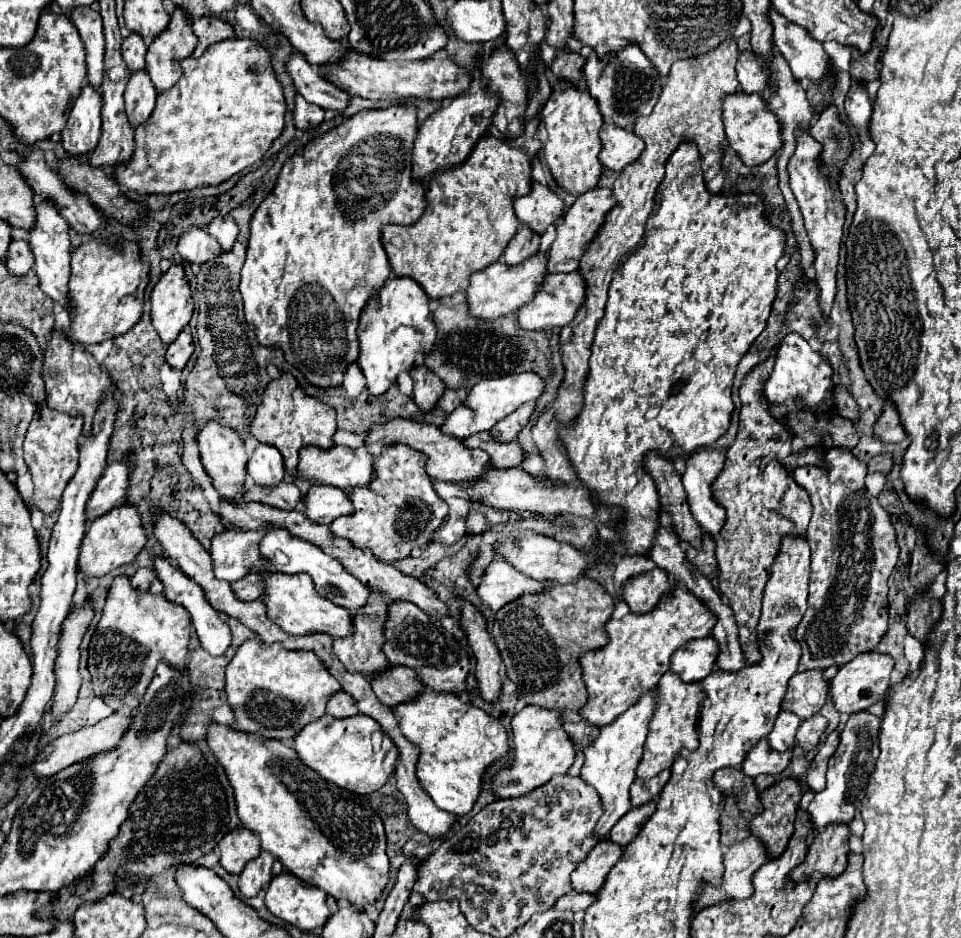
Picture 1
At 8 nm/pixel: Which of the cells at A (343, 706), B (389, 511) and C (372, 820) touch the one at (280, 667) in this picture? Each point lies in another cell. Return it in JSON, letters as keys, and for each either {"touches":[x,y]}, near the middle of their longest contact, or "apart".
{"A":{"touches":[329,699]},"B":"apart","C":{"touches":[262,737]}}

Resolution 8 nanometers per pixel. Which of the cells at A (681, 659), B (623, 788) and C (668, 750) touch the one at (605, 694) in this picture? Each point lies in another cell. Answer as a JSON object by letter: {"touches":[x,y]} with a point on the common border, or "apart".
{"A":{"touches":[684,645]},"B":{"touches":[629,706]},"C":{"touches":[661,677]}}

